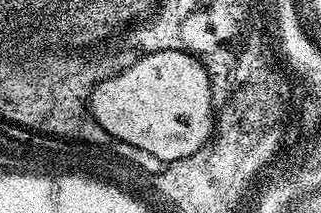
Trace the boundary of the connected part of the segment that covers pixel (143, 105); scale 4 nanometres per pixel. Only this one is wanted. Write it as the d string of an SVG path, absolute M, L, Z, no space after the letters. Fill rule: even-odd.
M165 50L157 51L156 53L146 53L143 56L133 62L129 68L123 69L119 73L108 76L95 85L91 98L89 100L89 113L90 116L95 118L95 122L98 123L100 130L109 136L115 137L116 142L123 142L125 144L132 144L133 147L143 148L145 151L149 151L152 155L165 162L174 163L177 160L181 160L183 157L193 155L202 145L207 144L211 139L213 132L213 105L211 107L211 85L213 85L212 78L208 76L208 66L204 64L199 57L189 53L182 53L180 50Z

